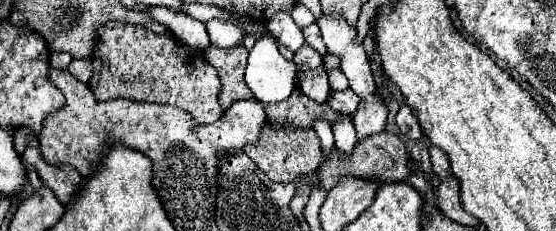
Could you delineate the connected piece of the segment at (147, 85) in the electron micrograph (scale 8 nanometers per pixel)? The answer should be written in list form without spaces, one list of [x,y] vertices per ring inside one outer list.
[[[107,22],[99,28],[99,44],[93,56],[93,76],[87,82],[97,100],[131,98],[141,102],[157,102],[185,108],[195,122],[213,122],[223,110],[217,102],[219,76],[203,58],[201,50],[193,50],[169,34],[145,32],[143,26],[125,22]]]

